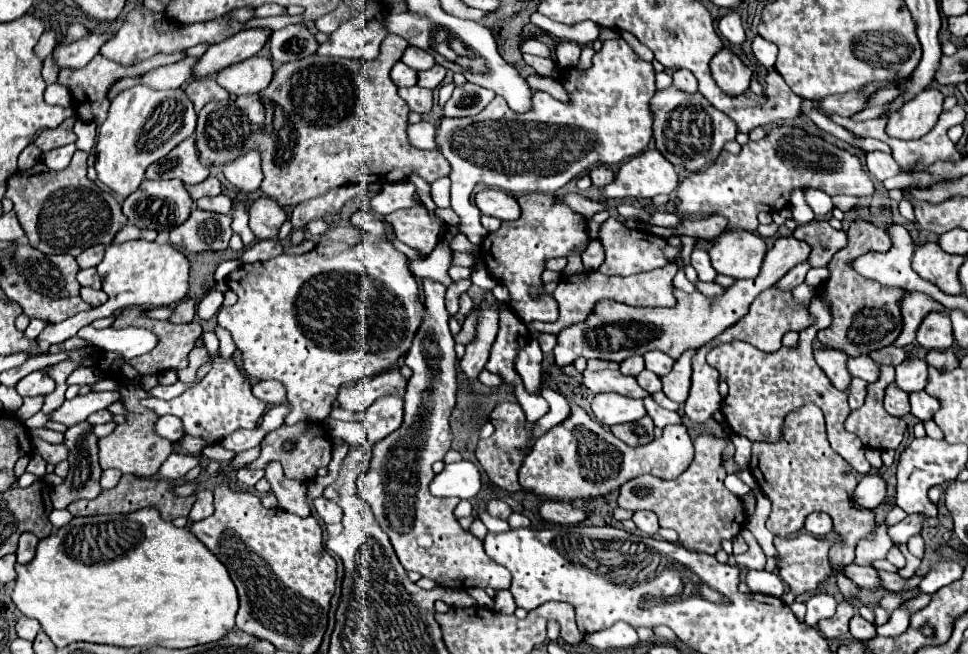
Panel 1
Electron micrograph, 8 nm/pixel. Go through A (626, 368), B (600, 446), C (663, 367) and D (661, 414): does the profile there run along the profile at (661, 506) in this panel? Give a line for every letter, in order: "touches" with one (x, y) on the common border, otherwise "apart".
A: apart
B: touches (659, 476)
C: apart
D: apart

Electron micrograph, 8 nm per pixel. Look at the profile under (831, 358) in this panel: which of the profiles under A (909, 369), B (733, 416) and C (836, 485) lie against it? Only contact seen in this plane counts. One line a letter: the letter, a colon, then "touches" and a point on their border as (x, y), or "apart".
A: apart
B: touches (826, 374)
C: apart

